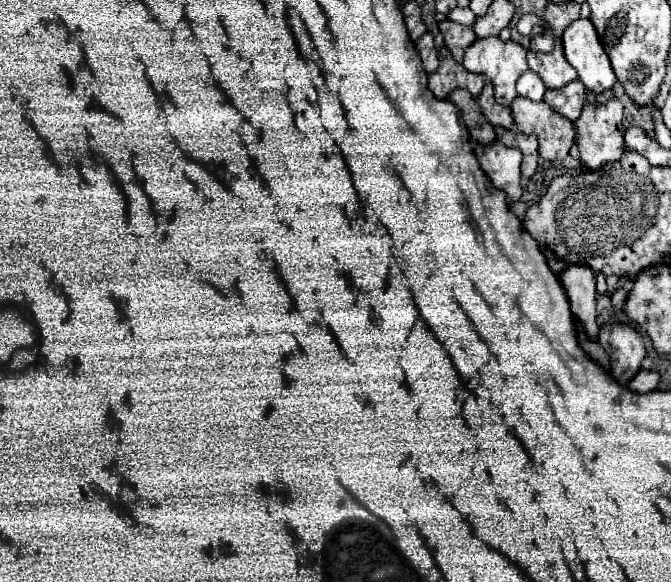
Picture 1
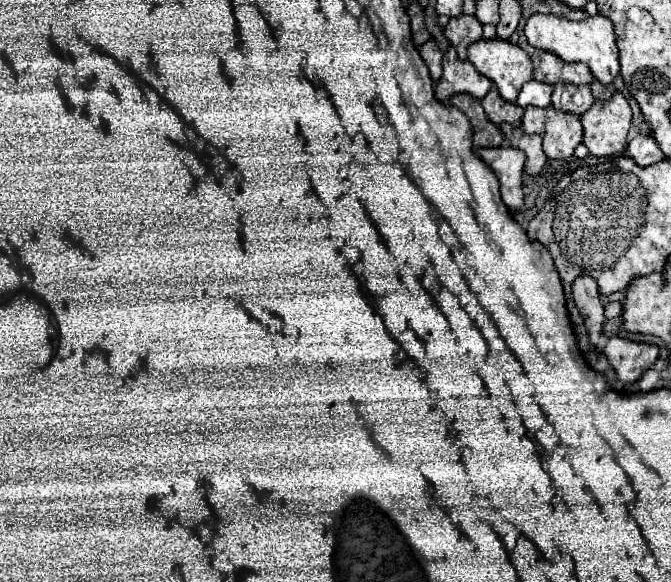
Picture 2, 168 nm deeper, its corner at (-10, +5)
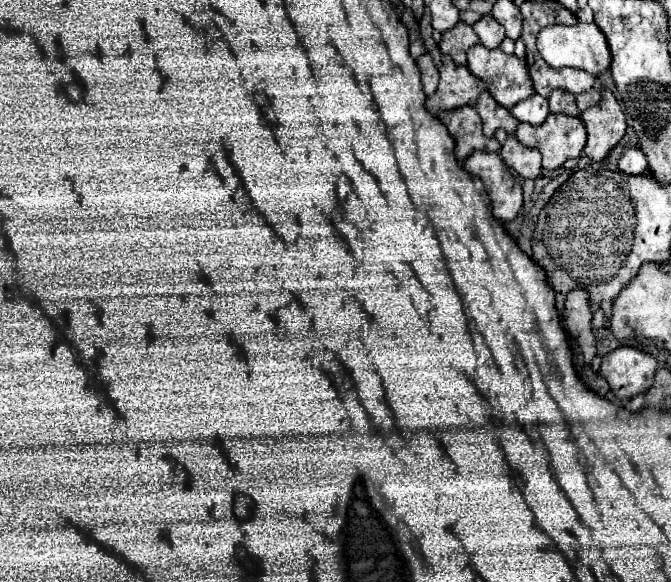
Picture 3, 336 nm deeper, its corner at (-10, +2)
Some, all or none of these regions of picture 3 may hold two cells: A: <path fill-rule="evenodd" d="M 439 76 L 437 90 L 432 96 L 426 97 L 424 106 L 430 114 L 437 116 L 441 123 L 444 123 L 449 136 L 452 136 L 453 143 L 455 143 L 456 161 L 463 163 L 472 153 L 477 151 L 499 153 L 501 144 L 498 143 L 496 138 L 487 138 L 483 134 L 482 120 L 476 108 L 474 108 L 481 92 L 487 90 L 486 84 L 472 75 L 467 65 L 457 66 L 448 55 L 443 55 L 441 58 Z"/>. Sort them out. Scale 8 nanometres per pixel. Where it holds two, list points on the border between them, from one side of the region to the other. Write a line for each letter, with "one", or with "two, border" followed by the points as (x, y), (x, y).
A: two, border (473, 106), (464, 105), (455, 109), (440, 110), (435, 115)

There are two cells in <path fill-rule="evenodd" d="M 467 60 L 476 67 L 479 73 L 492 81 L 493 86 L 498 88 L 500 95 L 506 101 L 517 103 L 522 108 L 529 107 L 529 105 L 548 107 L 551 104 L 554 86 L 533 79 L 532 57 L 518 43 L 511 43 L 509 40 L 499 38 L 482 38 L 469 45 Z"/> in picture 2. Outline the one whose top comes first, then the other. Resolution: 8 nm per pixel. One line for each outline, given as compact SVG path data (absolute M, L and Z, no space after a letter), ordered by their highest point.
M485 39L471 43L468 47L468 61L476 67L479 73L488 77L493 86L498 88L500 95L510 103L516 103L522 86L534 76L532 57L518 43L505 39Z
M532 78L522 86L516 103L522 108L529 107L529 105L548 107L551 104L553 92L554 86Z

